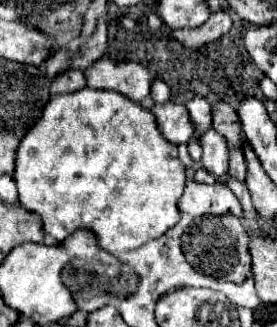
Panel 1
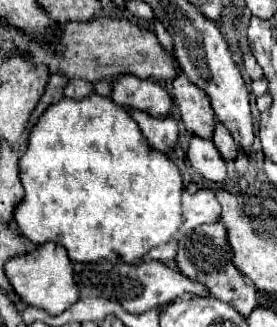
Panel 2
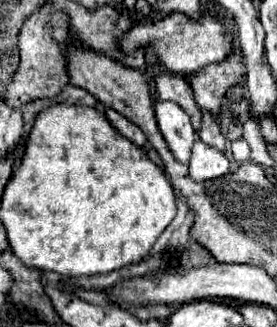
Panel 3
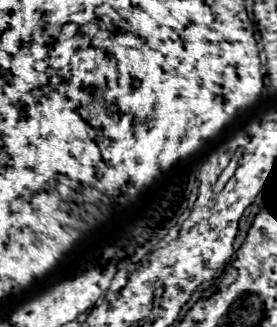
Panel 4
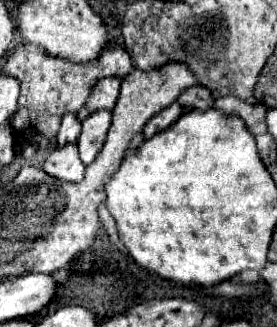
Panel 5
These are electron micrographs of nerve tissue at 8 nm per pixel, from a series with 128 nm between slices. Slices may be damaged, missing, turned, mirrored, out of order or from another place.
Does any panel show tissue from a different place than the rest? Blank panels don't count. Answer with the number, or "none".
4

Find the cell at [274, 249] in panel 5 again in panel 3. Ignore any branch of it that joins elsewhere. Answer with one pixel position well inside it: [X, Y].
[0, 236]

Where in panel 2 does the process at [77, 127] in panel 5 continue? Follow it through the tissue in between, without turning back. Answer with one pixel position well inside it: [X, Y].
[223, 139]

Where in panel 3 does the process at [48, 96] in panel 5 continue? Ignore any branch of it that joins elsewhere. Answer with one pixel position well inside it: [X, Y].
[209, 87]

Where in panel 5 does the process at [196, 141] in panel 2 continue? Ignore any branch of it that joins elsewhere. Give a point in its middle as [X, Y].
[63, 163]

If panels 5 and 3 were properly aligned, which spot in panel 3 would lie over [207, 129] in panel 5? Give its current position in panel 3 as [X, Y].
[72, 128]

